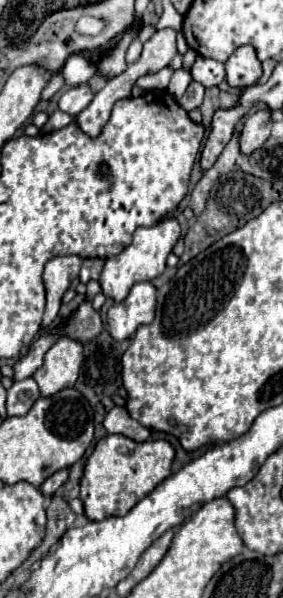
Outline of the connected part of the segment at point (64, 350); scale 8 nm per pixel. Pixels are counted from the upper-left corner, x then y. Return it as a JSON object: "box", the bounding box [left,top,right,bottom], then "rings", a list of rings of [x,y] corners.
{"box":[33,335,83,397],"rings":[[[63,335],[45,353],[43,365],[35,371],[33,379],[39,385],[41,397],[55,395],[65,387],[73,387],[83,363],[83,347],[79,341]]]}

